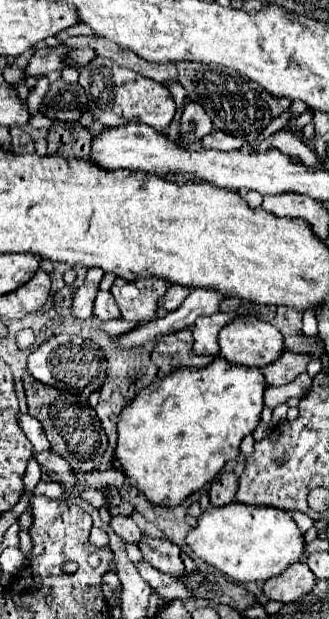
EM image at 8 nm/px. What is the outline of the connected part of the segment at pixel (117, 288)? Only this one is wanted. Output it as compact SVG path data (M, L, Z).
M116 279L110 293L120 307L122 319L128 321L152 321L156 319L158 299L164 295L166 283L162 279L140 279L134 283L126 283L124 279Z

